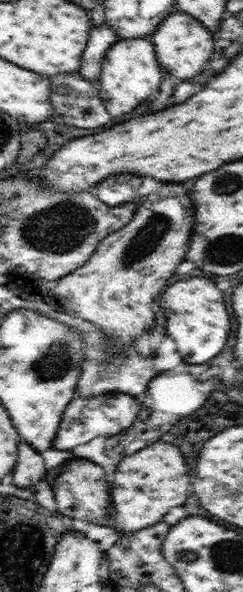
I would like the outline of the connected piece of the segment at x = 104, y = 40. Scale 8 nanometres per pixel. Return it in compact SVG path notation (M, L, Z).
M104 21L100 26L91 28L88 44L82 53L82 63L79 69L80 76L86 80L98 83L102 60L106 57L106 52L112 48L119 36Z

